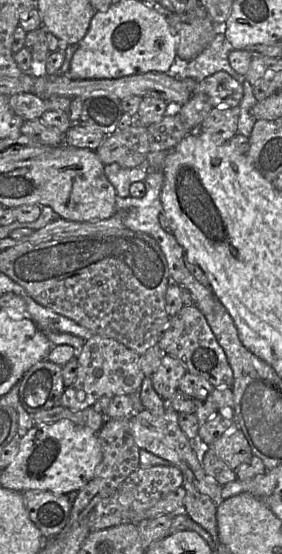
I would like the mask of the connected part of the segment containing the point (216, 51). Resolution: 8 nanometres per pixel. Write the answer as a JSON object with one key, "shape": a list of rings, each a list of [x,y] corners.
{"shape":[[[223,24],[216,25],[218,32],[210,45],[199,56],[190,62],[176,57],[176,65],[184,68],[184,73],[180,74],[183,75],[184,79],[190,78],[202,81],[217,72],[227,72],[243,85],[246,77],[238,74],[229,62],[229,53],[233,48],[222,31]]]}

